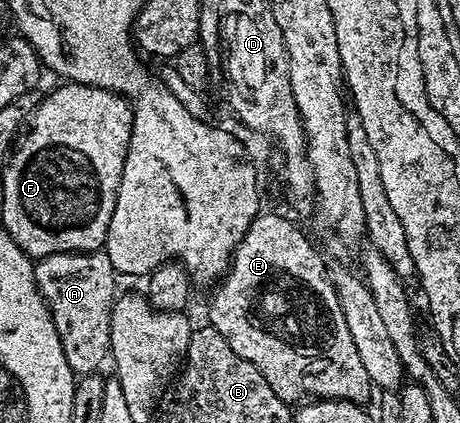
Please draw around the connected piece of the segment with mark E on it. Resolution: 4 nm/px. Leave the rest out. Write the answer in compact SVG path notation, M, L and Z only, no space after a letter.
M262 212L254 219L248 232L244 232L244 240L240 240L240 244L234 250L234 257L230 259L229 270L226 271L221 281L213 287L215 290L214 295L210 298L209 325L214 326L216 332L220 332L220 336L224 336L224 340L228 340L228 345L232 347L232 352L236 352L236 356L244 356L244 360L248 360L252 364L256 364L256 368L260 368L260 376L264 376L264 380L268 380L268 384L272 384L272 392L276 392L276 396L280 396L280 400L287 404L327 398L334 398L337 402L366 404L370 393L372 393L370 377L360 360L360 355L356 352L356 344L352 341L352 332L348 332L348 324L344 321L344 312L340 312L340 300L332 288L327 270L327 263L322 263L317 248L306 239L305 232L296 223L289 222L288 219L281 218L278 214Z

